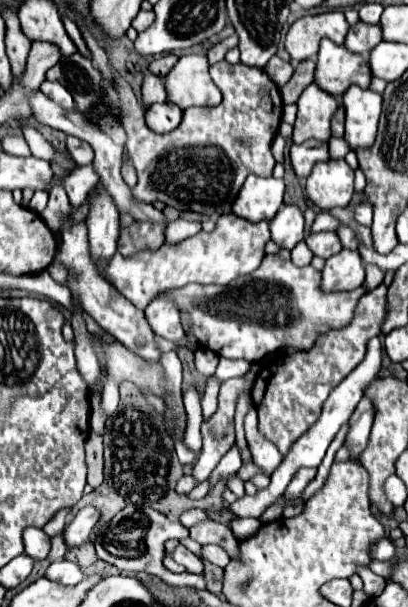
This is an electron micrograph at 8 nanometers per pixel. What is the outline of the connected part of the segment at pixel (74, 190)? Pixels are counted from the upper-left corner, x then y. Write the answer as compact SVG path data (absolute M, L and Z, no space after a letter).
M88 165L88 167L76 167L68 177L64 179L54 179L54 183L60 183L66 193L68 193L68 198L71 206L73 208L78 208L80 205L86 201L88 197L88 191L98 185L98 175L94 175L96 171Z

